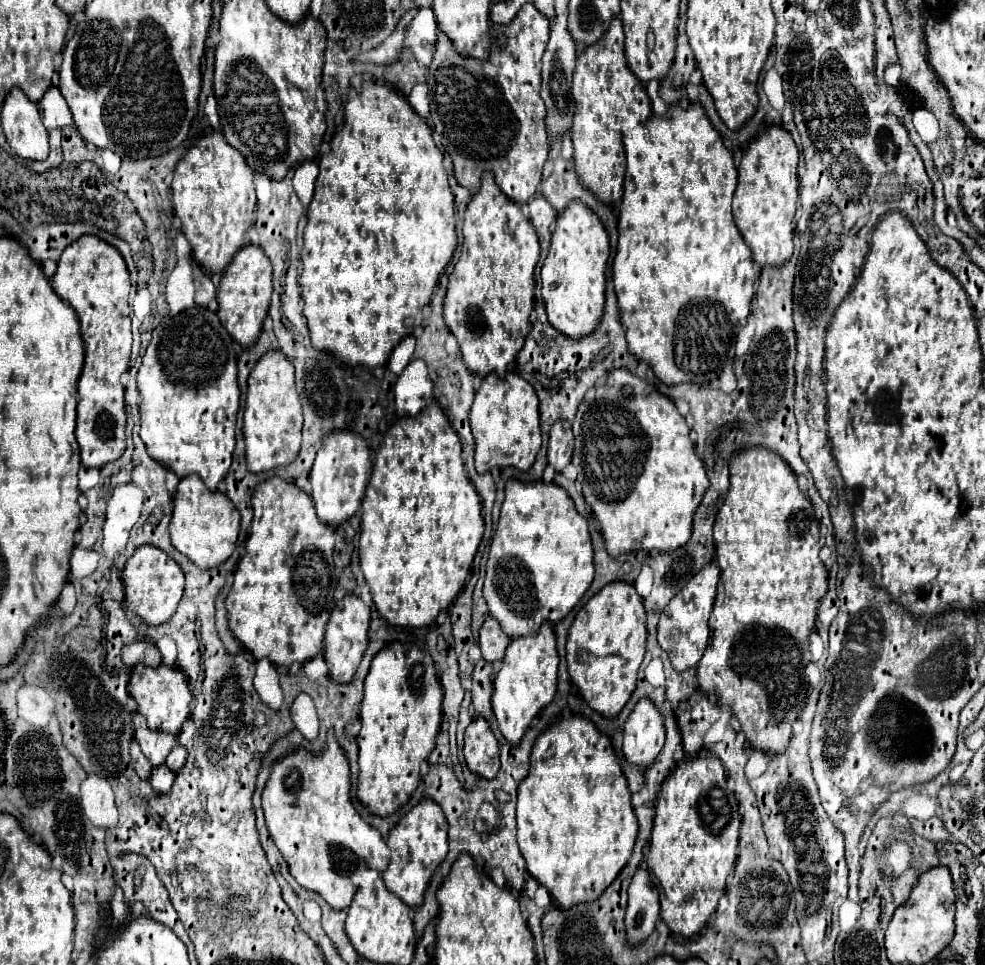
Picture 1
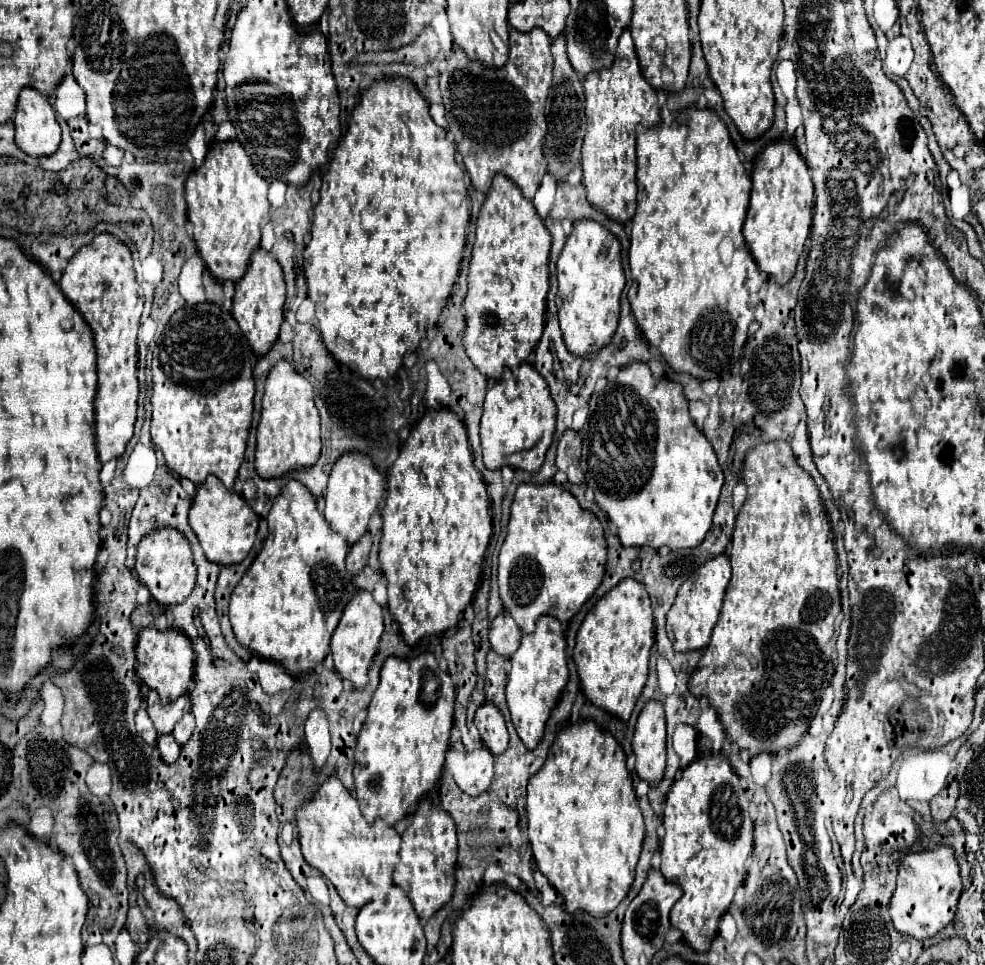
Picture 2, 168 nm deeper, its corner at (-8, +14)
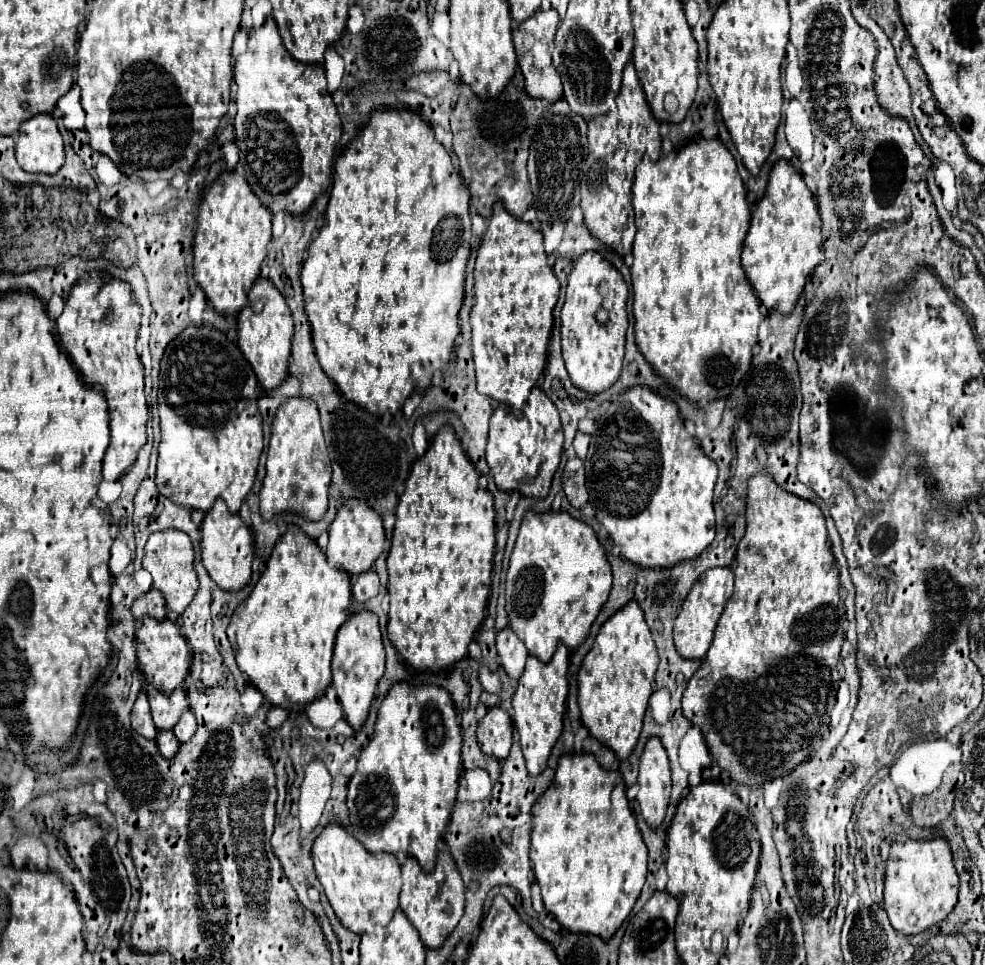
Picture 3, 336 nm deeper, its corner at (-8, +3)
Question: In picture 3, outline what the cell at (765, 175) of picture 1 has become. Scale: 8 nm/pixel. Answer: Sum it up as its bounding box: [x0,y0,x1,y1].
[742,159,822,311]

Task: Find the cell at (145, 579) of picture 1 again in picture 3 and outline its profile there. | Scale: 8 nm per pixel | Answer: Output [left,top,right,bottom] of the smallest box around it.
[142,529,198,619]

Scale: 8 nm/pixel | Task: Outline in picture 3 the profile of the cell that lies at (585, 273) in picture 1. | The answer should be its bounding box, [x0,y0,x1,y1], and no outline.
[560,251,628,393]

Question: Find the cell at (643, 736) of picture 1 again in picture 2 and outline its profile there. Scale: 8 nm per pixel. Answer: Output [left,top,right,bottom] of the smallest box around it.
[632,700,666,788]

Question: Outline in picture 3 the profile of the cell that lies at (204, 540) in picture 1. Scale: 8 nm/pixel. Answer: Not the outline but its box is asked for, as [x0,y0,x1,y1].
[202,499,254,591]

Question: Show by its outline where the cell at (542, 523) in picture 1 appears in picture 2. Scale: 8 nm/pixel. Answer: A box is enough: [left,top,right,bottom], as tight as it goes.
[498,484,606,634]

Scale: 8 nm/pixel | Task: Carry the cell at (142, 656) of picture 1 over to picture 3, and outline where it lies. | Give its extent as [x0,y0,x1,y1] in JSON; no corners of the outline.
[132,589,166,621]

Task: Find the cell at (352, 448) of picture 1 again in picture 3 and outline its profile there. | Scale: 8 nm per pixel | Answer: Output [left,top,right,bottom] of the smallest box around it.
[326,499,384,577]

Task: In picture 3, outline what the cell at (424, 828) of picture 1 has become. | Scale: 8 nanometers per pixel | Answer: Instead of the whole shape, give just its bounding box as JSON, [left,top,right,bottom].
[400,849,466,947]

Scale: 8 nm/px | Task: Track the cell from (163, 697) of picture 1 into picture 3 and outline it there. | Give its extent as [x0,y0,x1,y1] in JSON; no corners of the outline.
[136,617,192,695]

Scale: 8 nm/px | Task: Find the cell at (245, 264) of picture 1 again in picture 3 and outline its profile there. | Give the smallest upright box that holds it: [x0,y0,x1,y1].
[238,277,294,391]

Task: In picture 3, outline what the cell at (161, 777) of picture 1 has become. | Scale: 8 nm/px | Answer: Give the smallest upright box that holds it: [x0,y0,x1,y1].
[156,731,180,759]

